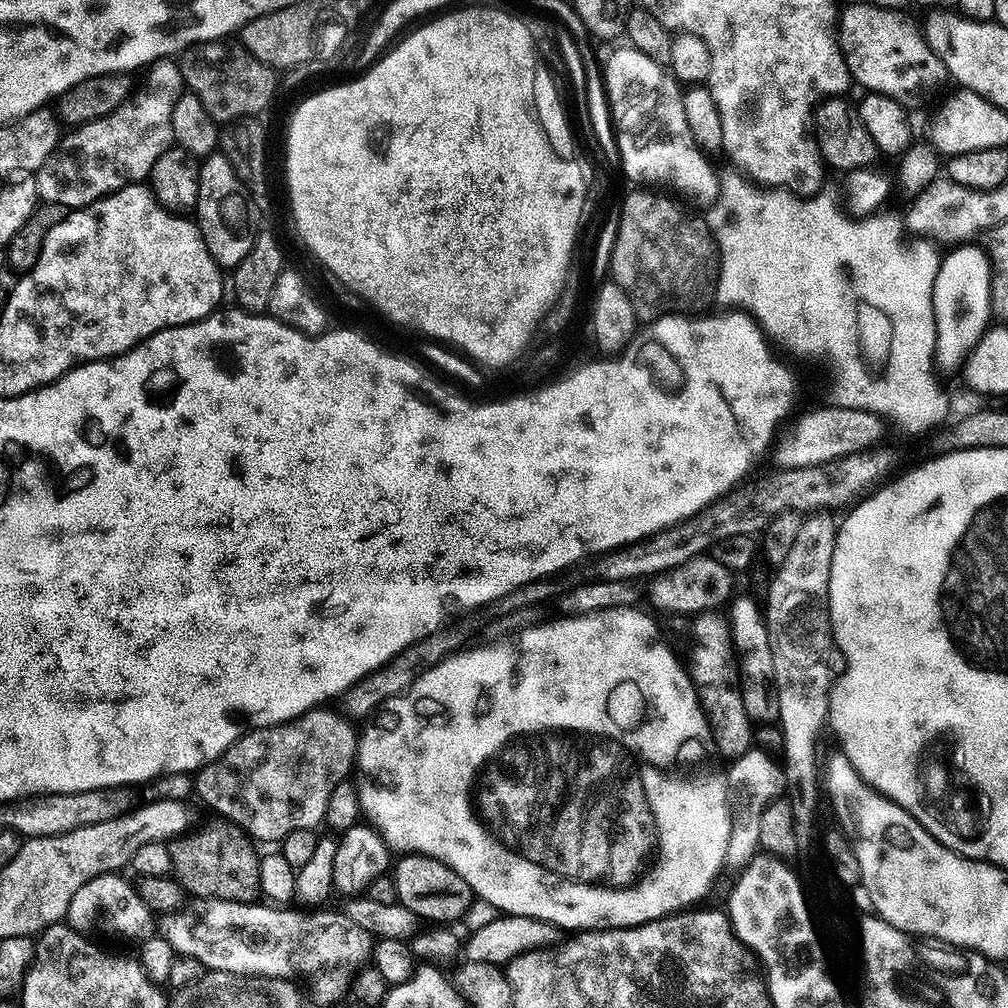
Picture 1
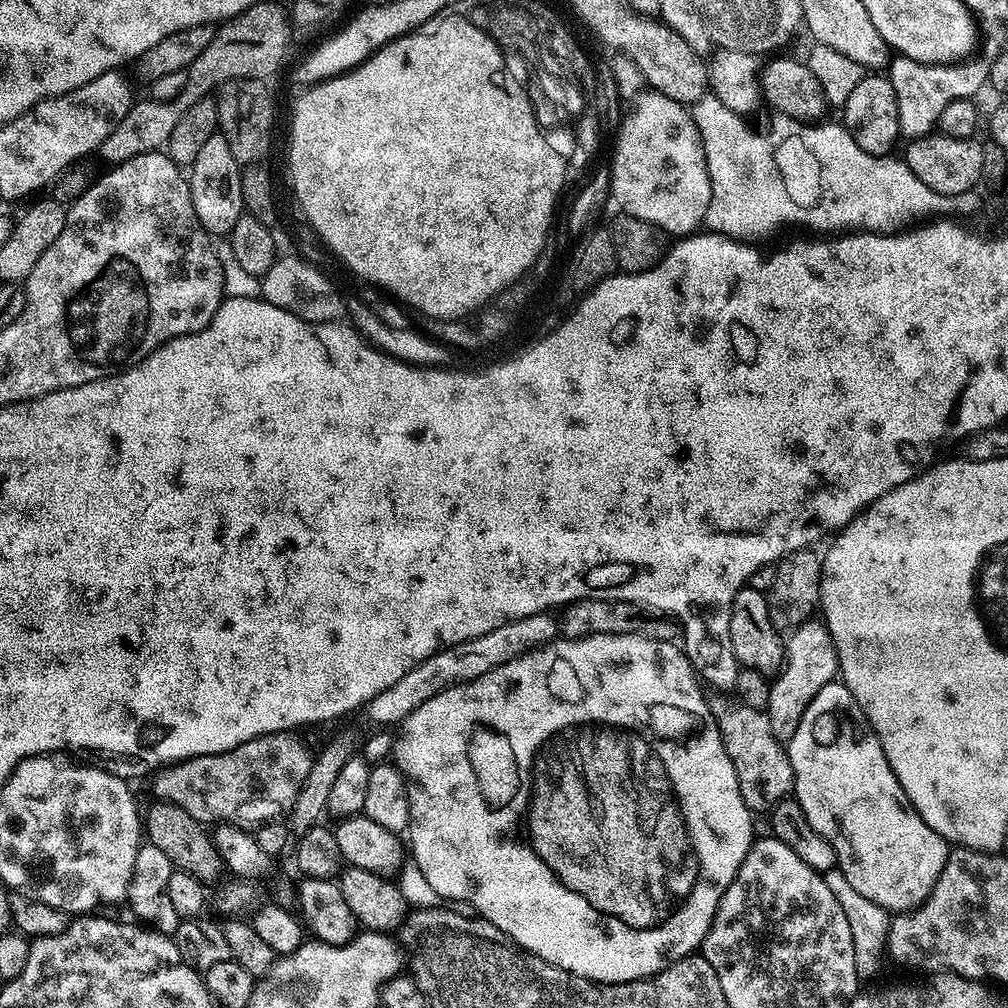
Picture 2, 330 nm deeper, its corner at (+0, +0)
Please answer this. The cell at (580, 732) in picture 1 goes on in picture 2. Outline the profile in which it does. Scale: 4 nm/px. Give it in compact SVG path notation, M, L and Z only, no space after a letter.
M625 630L622 634L594 634L583 636L577 640L557 638L544 644L541 648L534 648L516 656L510 662L482 674L478 678L468 680L464 684L456 684L452 688L434 694L418 710L414 710L398 726L394 736L391 759L394 761L405 780L412 789L410 792L410 818L406 833L410 841L410 856L416 859L415 871L426 874L426 882L430 882L439 893L441 901L451 902L461 900L479 919L489 920L498 930L502 930L517 944L528 952L533 952L538 958L550 962L567 972L584 976L588 980L595 980L597 984L625 984L631 980L645 980L655 972L663 970L667 964L680 960L684 956L693 955L703 945L706 934L714 922L714 914L718 910L718 902L722 894L734 882L746 854L754 843L752 836L752 820L754 813L742 802L742 794L738 790L738 774L734 774L734 766L724 749L720 731L716 725L716 717L712 715L709 697L704 697L705 689L696 675L696 670L688 660L687 654L679 643L670 640L655 640L636 630Z

